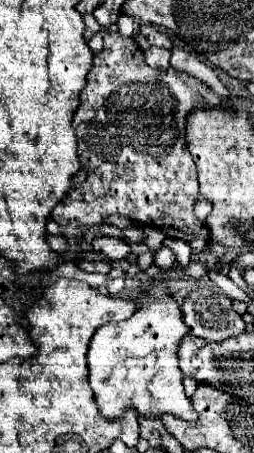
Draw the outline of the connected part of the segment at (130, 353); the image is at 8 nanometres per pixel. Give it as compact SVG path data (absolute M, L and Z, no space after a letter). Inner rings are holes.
M148 280L148 282L152 282L152 288L146 290L144 294L140 294L138 300L134 300L136 304L140 304L136 314L124 322L104 324L100 330L96 330L96 334L90 340L88 368L90 368L90 386L94 390L96 404L100 408L100 414L110 422L120 420L122 412L126 408L134 410L138 416L144 416L144 418L160 418L164 414L172 414L180 420L196 422L198 414L194 412L190 398L184 394L184 386L182 386L184 376L180 374L178 356L176 356L180 338L184 336L184 330L188 330L188 328L184 326L180 306L162 286L164 282L162 280L160 282Z

